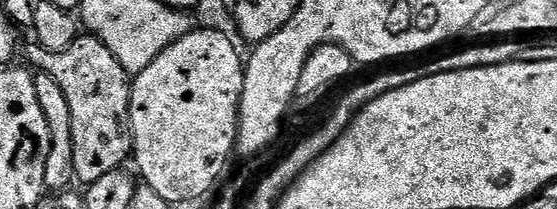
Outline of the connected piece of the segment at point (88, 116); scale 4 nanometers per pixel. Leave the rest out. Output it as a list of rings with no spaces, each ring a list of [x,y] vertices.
[[[91,34],[77,35],[66,50],[57,52],[41,48],[35,42],[29,44],[27,63],[33,69],[41,68],[64,95],[68,120],[72,123],[72,168],[81,185],[93,184],[98,182],[98,178],[110,174],[110,170],[124,168],[124,159],[132,156],[132,86],[130,74],[122,70],[118,58],[114,58],[114,54],[102,46],[100,39]]]

